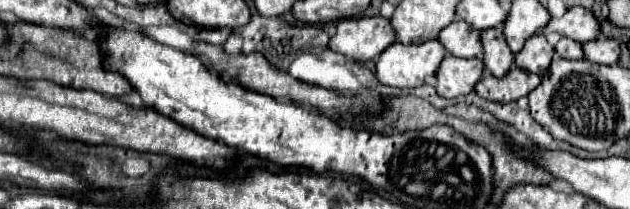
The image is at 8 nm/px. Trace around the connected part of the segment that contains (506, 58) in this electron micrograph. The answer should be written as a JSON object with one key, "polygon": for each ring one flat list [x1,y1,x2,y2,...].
{"polygon":[[501,27,481,31,481,45,483,45,485,69,495,77,503,77,513,63,513,53,505,45,505,37,501,33]]}

